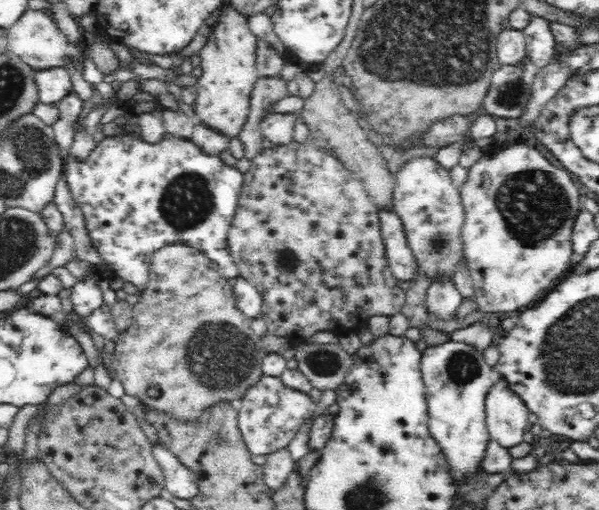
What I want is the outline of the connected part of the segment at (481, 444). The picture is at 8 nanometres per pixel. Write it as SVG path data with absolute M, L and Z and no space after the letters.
M449 338L442 344L426 348L421 354L419 367L427 394L430 433L436 437L448 465L452 467L453 480L459 485L476 472L484 456L490 440L485 423L485 400L490 387L502 376L486 363L482 351Z

